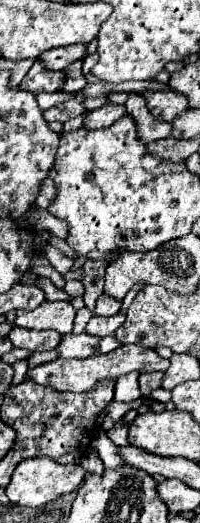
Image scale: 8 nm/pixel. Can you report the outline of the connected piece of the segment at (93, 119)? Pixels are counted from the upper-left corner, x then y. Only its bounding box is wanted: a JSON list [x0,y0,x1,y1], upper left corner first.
[84,105,126,129]

